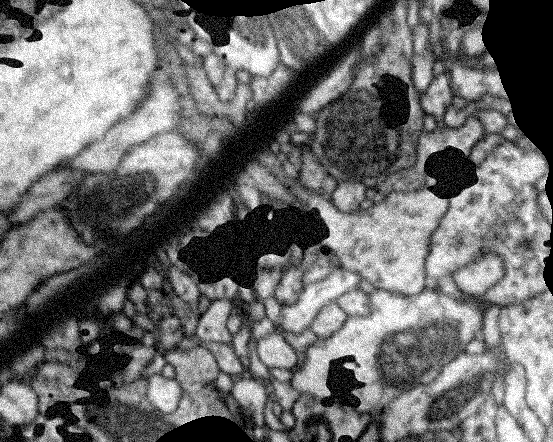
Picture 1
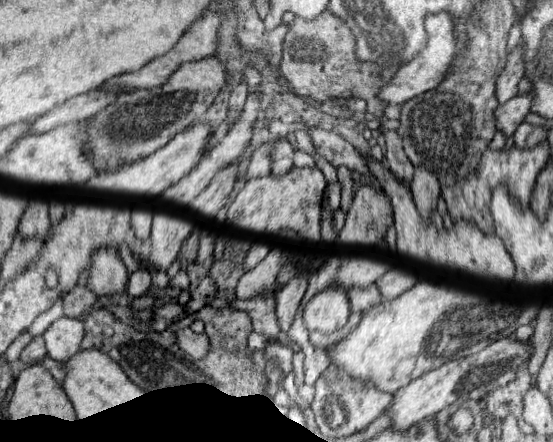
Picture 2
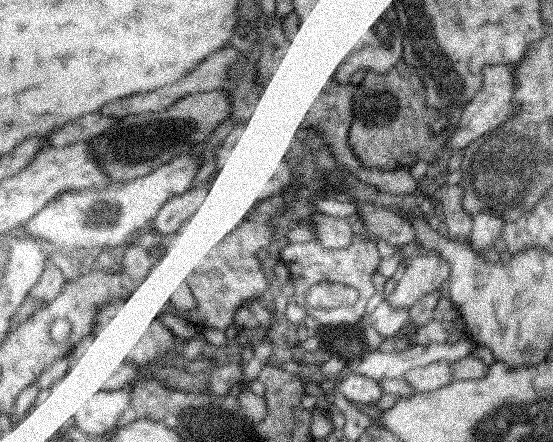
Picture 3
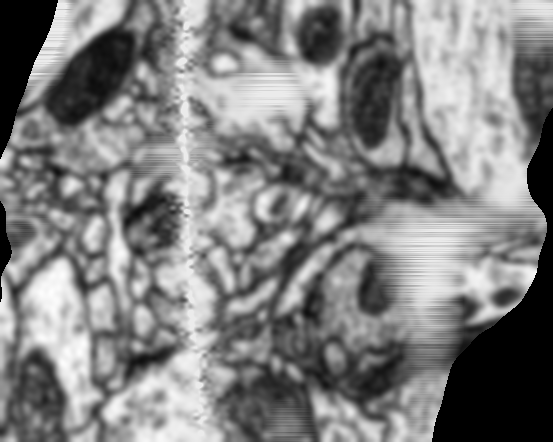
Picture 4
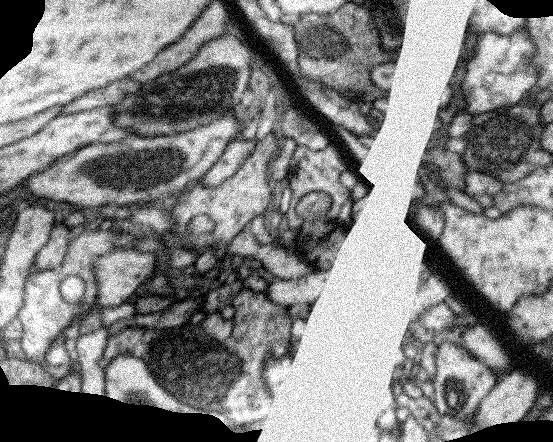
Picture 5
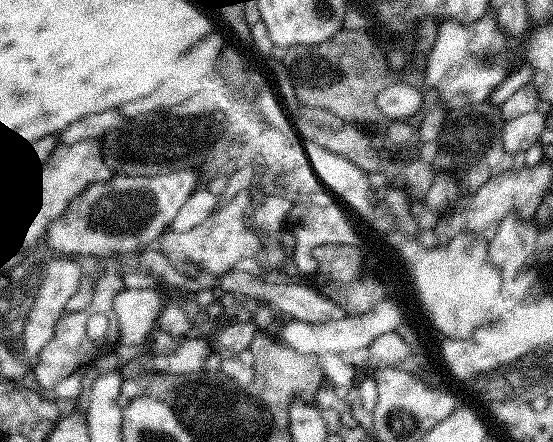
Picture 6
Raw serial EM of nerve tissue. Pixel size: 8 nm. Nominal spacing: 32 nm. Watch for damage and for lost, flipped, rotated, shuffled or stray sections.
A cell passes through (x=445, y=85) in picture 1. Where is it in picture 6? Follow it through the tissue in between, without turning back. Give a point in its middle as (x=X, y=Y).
(x=523, y=133)

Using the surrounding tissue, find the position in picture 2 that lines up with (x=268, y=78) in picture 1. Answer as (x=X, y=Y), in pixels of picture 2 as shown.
(x=311, y=21)

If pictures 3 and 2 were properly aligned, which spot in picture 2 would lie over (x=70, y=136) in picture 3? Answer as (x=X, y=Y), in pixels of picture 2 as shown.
(x=49, y=122)

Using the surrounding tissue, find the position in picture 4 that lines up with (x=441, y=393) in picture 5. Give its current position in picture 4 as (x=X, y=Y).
(x=20, y=221)

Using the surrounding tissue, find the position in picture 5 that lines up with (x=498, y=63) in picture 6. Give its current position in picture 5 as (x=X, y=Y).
(x=534, y=71)

